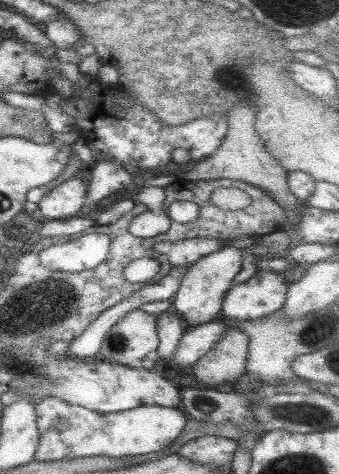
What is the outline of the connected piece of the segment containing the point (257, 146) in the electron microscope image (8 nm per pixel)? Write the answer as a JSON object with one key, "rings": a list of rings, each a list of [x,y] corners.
{"rings":[[[239,103],[226,113],[226,134],[220,141],[219,147],[209,157],[203,158],[193,165],[191,171],[183,175],[187,181],[207,180],[239,180],[254,185],[267,192],[281,207],[286,217],[283,229],[289,230],[298,222],[304,203],[299,201],[286,184],[287,172],[282,169],[276,159],[266,151],[260,137],[254,130],[255,111],[249,103]]]}

